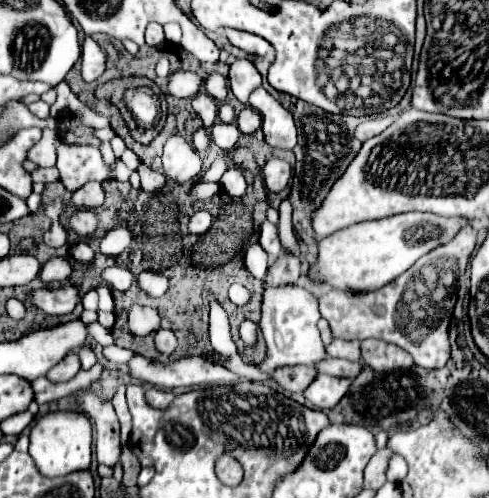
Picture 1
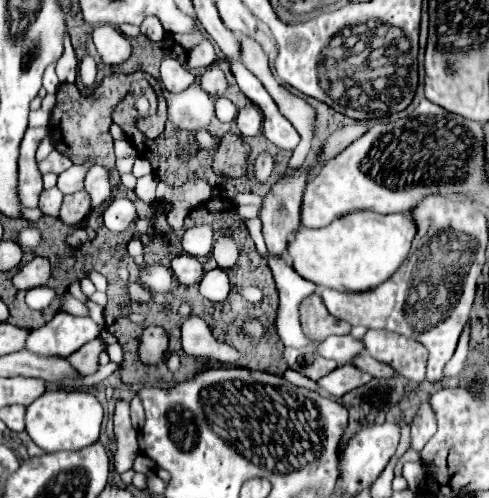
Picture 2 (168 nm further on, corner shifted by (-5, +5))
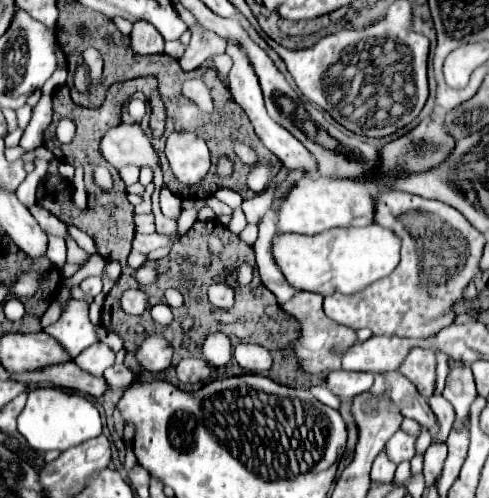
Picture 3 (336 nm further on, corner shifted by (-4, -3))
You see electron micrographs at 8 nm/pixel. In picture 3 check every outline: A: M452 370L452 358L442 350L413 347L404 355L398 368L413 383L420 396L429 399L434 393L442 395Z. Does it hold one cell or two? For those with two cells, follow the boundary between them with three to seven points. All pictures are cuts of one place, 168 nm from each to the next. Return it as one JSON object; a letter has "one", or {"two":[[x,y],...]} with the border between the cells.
{"A":{"two":[[434,351],[435,372],[434,392]]}}

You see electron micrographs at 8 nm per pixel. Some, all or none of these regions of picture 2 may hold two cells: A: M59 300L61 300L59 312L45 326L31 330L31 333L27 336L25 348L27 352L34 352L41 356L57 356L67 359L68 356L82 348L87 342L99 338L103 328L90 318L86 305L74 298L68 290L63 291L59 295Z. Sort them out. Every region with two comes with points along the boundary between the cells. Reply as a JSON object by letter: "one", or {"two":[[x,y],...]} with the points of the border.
{"A":{"two":[[59,311],[63,310],[76,315],[88,316]]}}

